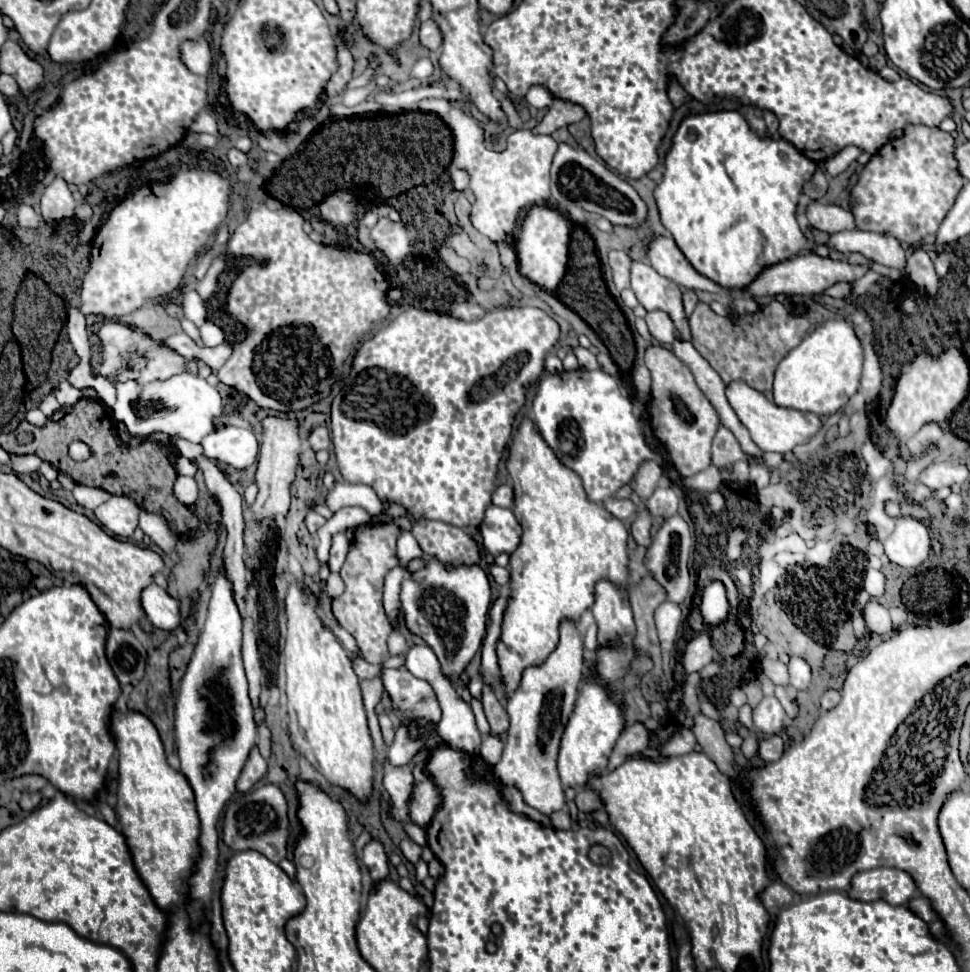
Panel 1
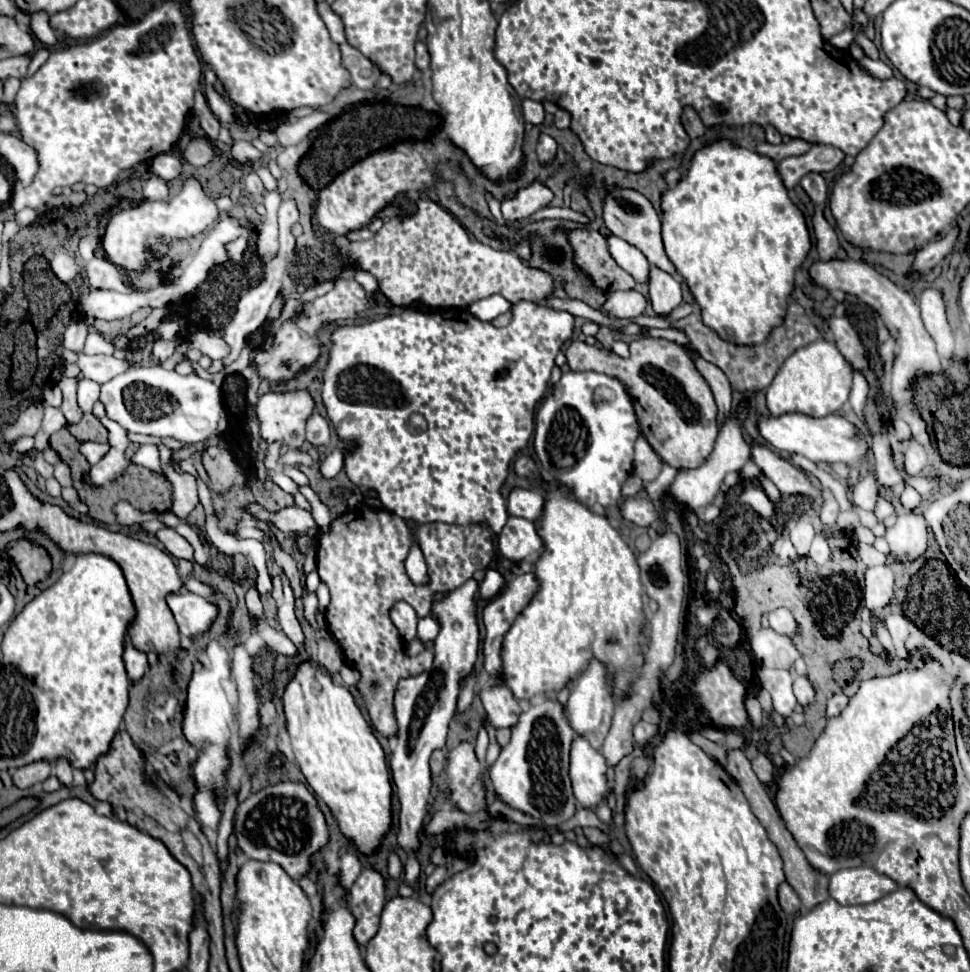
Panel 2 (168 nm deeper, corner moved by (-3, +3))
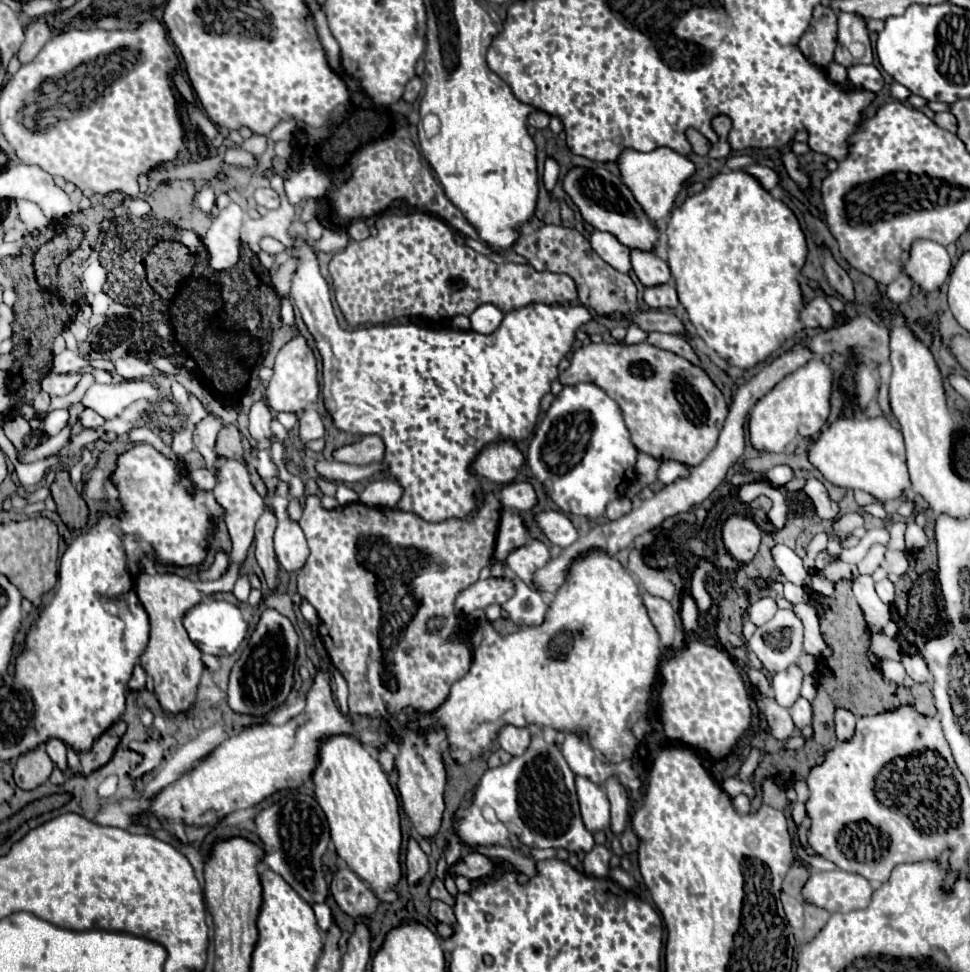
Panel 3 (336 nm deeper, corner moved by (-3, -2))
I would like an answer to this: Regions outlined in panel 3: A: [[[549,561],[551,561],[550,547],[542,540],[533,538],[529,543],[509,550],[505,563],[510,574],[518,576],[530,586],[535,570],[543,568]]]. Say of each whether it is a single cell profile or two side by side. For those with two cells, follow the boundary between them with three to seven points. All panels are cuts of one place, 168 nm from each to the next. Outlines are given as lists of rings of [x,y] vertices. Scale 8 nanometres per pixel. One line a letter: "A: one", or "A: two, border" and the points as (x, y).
A: one

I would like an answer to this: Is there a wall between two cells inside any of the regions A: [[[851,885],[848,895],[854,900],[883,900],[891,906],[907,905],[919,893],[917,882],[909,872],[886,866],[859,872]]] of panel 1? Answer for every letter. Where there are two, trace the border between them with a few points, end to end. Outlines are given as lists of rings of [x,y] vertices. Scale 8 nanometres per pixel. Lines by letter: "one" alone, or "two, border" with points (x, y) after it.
A: one

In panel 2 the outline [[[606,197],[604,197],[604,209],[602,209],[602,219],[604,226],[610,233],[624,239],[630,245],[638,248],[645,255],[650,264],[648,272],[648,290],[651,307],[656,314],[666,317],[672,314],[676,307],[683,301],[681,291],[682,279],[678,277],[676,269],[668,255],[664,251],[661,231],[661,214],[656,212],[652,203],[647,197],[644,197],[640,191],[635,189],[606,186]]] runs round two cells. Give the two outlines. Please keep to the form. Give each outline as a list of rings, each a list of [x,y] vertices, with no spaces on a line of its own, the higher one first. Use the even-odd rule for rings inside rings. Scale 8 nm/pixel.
[[[606,186],[604,191],[606,191],[606,197],[603,202],[602,219],[604,226],[609,229],[610,233],[642,251],[642,254],[652,265],[659,267],[666,273],[671,273],[672,276],[678,276],[672,261],[668,259],[668,255],[664,251],[661,214],[656,212],[648,198],[644,197],[640,191],[629,188]]]
[[[650,264],[647,284],[651,307],[661,317],[672,314],[672,311],[683,301],[682,279],[652,264]]]

